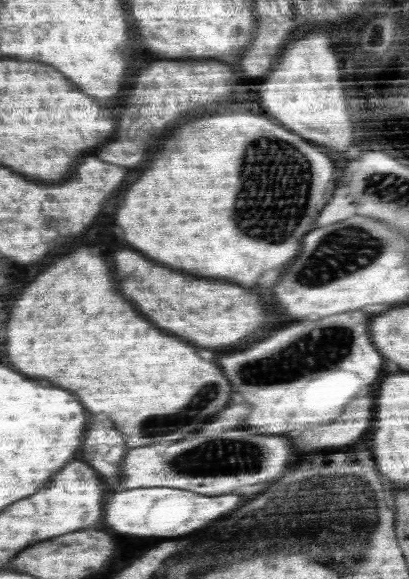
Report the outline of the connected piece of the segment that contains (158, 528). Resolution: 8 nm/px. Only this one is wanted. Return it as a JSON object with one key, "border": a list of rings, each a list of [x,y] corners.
{"border":[[[153,487],[114,490],[106,496],[104,526],[133,536],[183,536],[199,530],[214,520],[227,518],[246,502],[249,494],[207,496],[180,488]]]}

